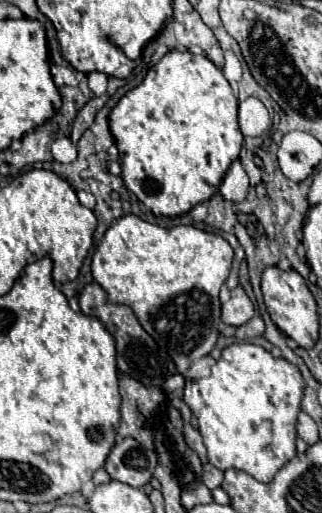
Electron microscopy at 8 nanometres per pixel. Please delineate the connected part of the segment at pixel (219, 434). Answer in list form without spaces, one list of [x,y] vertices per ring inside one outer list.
[[[235,343],[227,347],[211,367],[209,377],[187,379],[183,401],[191,407],[193,415],[199,421],[199,433],[207,447],[207,459],[217,469],[241,469],[253,479],[261,483],[269,483],[283,467],[283,463],[295,457],[295,439],[297,439],[297,415],[301,411],[303,397],[303,377],[299,369],[281,359],[267,353],[263,347],[253,343]]]

